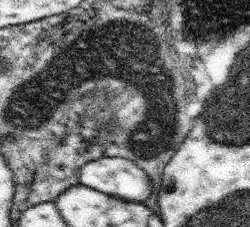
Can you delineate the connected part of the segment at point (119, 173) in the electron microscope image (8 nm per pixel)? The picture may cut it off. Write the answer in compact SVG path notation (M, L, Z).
M101 157L81 167L80 184L108 196L144 202L152 193L149 175L123 157Z

